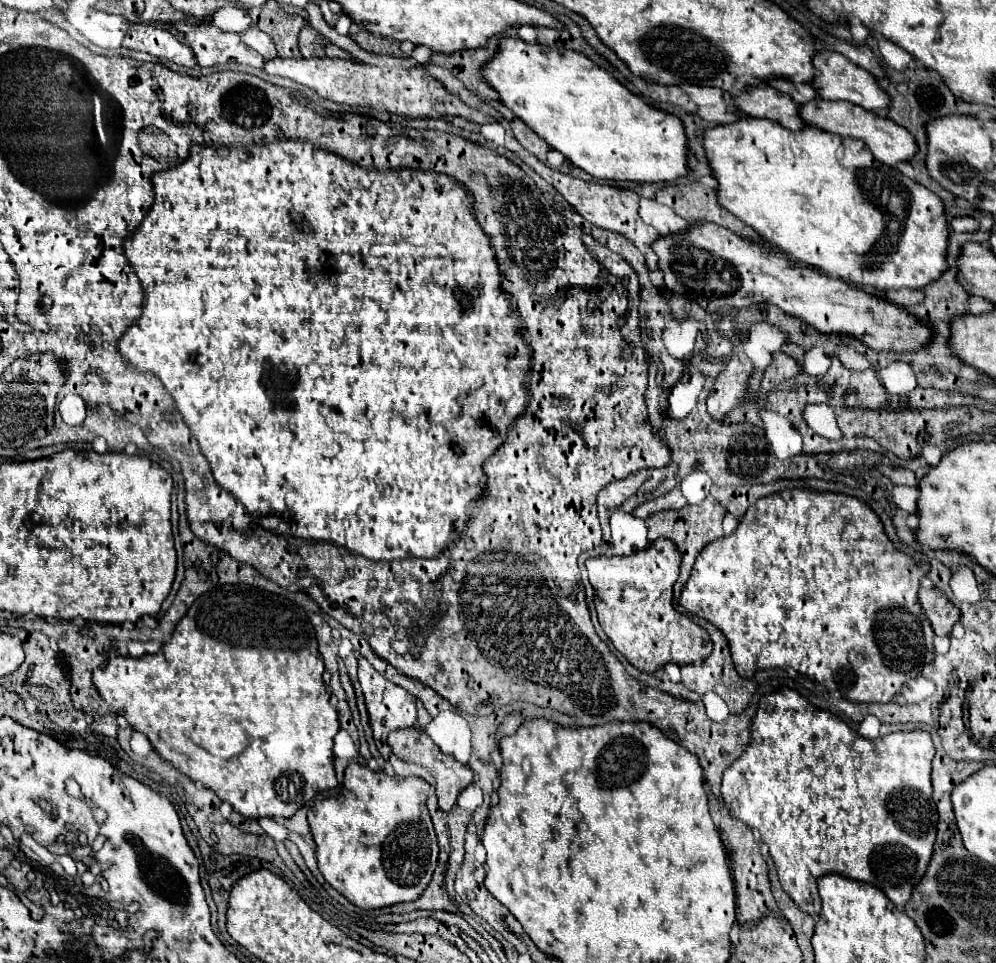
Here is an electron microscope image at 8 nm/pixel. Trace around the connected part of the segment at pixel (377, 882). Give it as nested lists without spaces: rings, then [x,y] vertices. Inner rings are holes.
[[[352,761],[346,767],[338,797],[318,801],[308,811],[308,823],[316,843],[316,859],[324,879],[350,903],[364,909],[380,909],[396,903],[416,901],[428,887],[438,861],[436,833],[426,809],[430,785],[420,777],[390,777]]]

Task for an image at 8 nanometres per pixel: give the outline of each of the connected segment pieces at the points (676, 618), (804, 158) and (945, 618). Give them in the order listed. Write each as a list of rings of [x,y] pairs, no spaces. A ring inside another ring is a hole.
[[[656,539],[648,549],[628,557],[594,557],[586,561],[604,633],[636,669],[646,673],[666,663],[704,661],[712,653],[710,635],[672,605],[672,587],[680,573],[680,559],[682,555],[670,539]]]
[[[748,117],[748,119],[742,119],[742,121],[730,123],[730,125],[718,125],[714,129],[708,129],[704,133],[704,147],[706,147],[708,159],[710,159],[710,167],[716,175],[716,179],[718,179],[718,183],[720,183],[718,185],[720,203],[728,211],[732,211],[738,219],[742,219],[746,225],[754,227],[770,245],[776,245],[790,259],[802,261],[810,267],[816,267],[816,269],[820,269],[828,275],[836,277],[836,279],[844,279],[846,283],[852,283],[852,285],[858,285],[858,287],[868,285],[868,287],[874,287],[874,289],[880,289],[880,291],[902,289],[902,287],[922,289],[922,287],[934,283],[948,269],[946,255],[948,255],[950,227],[948,227],[948,221],[946,221],[946,209],[944,209],[942,199],[938,195],[934,195],[932,191],[928,191],[924,185],[920,185],[914,179],[902,175],[898,169],[876,161],[874,155],[870,153],[870,149],[860,139],[852,139],[852,137],[842,139],[840,135],[822,131],[818,127],[804,127],[804,131],[794,133],[794,131],[782,127],[776,121]]]
[[[920,589],[920,603],[932,623],[936,635],[950,635],[952,627],[960,621],[960,609],[948,601],[940,589]]]

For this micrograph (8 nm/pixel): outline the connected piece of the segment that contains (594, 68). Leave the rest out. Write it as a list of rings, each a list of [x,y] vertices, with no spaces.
[[[504,39],[494,59],[482,69],[486,81],[500,93],[504,107],[512,109],[534,133],[564,153],[576,167],[602,181],[634,181],[634,183],[670,183],[688,173],[688,137],[682,121],[648,105],[630,93],[610,71],[592,63],[586,55],[548,45],[532,45],[522,39]]]

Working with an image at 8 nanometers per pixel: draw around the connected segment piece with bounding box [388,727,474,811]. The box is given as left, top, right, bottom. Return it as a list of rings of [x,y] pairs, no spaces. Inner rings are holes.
[[[408,727],[408,729],[396,729],[388,735],[388,745],[392,747],[392,753],[404,761],[418,763],[424,769],[430,771],[430,775],[436,779],[436,795],[438,795],[438,805],[448,811],[456,805],[456,799],[460,791],[464,791],[472,783],[472,769],[456,761],[452,755],[446,755],[440,751],[440,747],[418,727]]]

